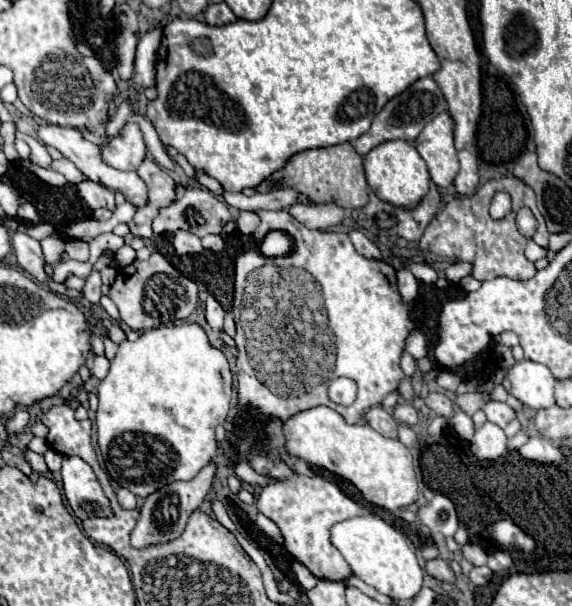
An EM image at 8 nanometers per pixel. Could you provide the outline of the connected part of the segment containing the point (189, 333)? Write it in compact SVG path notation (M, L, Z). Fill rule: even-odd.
M170 323L170 325L162 325L156 329L150 329L146 333L140 335L138 341L122 341L118 345L116 357L112 359L110 371L108 375L102 379L102 383L98 385L98 409L96 409L96 433L98 433L98 447L100 453L104 457L104 465L108 475L122 487L126 487L130 493L134 493L136 497L148 497L150 493L154 493L156 489L170 485L172 481L190 481L192 477L196 477L196 473L210 463L210 459L216 455L216 439L214 439L214 429L216 425L224 423L226 415L228 415L228 407L230 407L230 399L232 399L232 373L228 367L228 361L224 357L222 351L214 349L204 333L204 329L198 323Z

